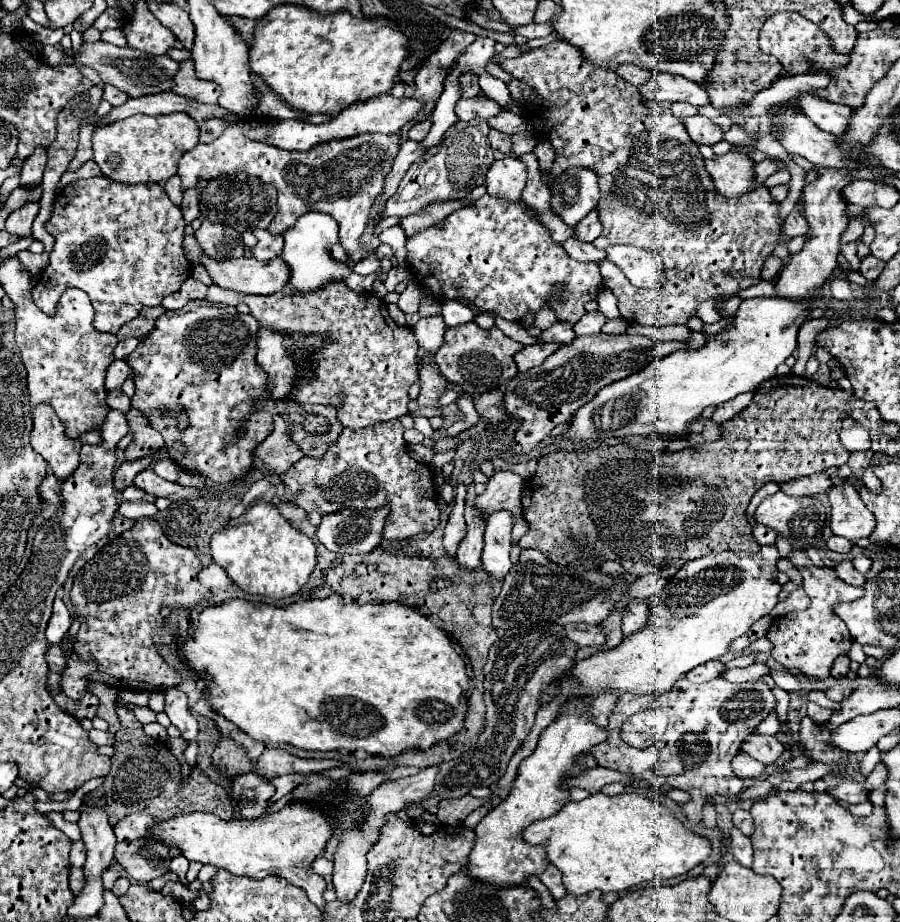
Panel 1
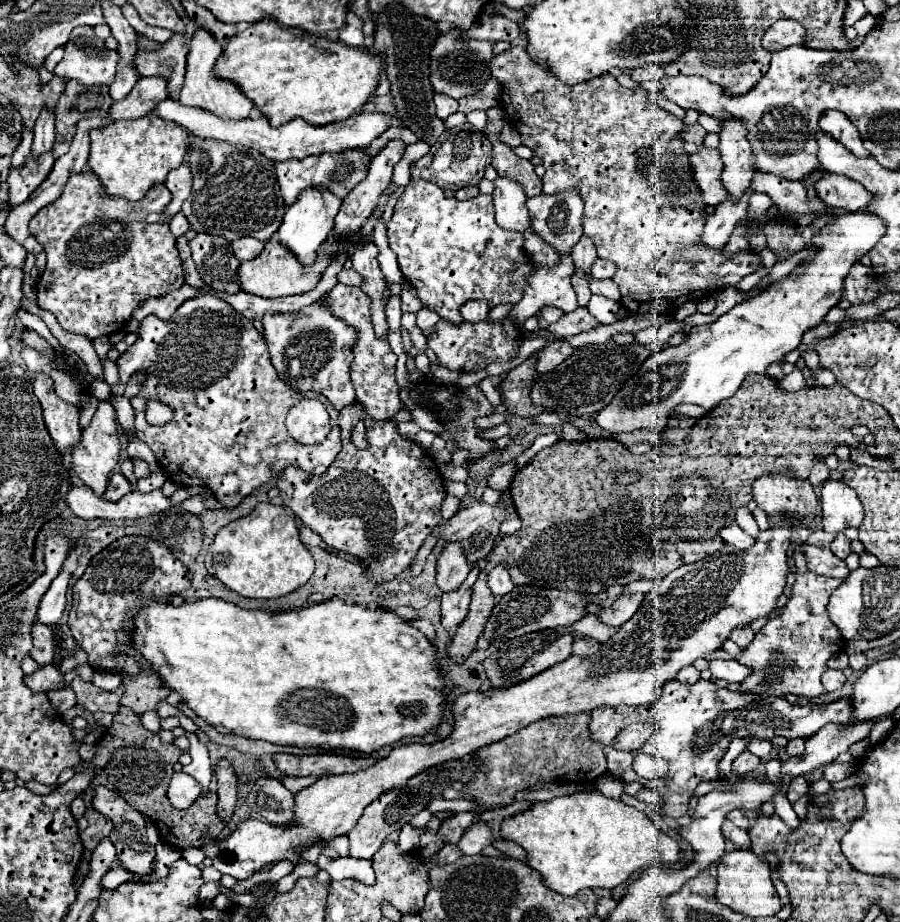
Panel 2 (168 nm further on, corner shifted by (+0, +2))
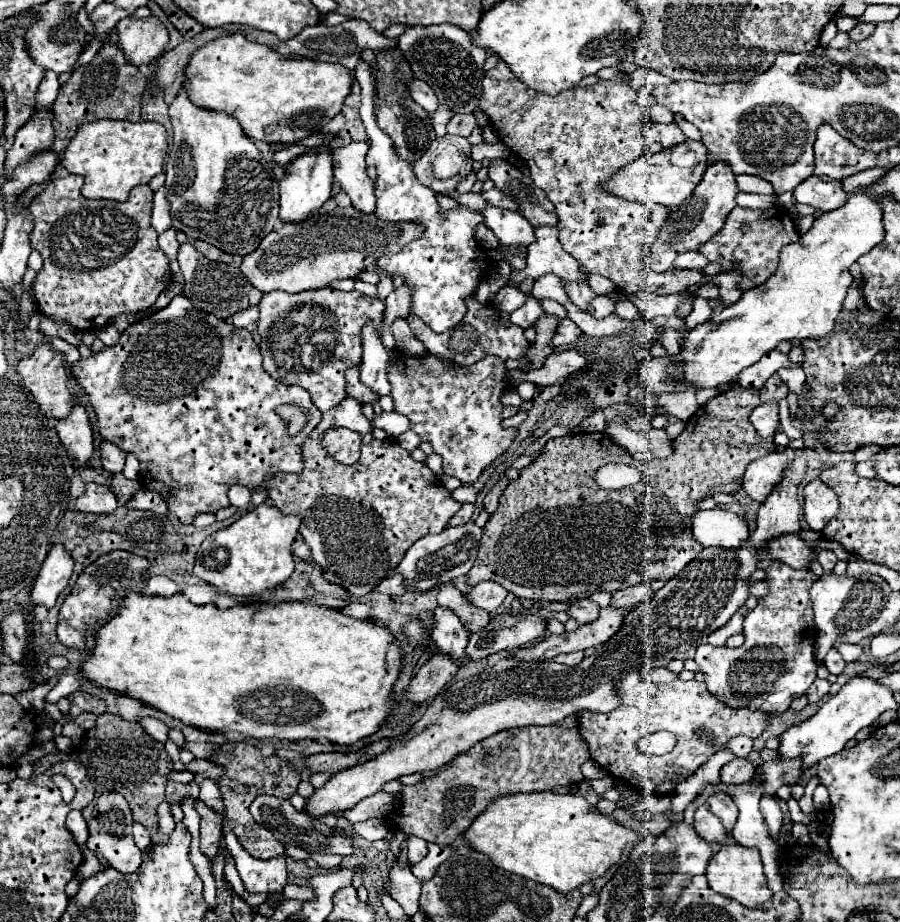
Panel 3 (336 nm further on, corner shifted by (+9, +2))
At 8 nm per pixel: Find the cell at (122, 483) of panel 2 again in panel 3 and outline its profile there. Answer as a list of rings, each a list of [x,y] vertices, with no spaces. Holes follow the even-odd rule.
[[[86,483],[84,493],[74,503],[76,511],[96,513],[96,515],[100,515],[100,513],[112,513],[112,511],[116,511],[116,507],[118,507],[118,501],[112,495],[110,487],[96,485],[96,483]]]

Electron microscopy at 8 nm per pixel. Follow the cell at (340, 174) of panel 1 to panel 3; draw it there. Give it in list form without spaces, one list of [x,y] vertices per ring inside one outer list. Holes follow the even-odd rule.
[[[160,189],[154,195],[154,209],[152,209],[152,227],[158,233],[164,233],[168,229],[172,229],[172,219],[170,219],[170,209],[168,209],[168,201],[164,201],[164,189]]]

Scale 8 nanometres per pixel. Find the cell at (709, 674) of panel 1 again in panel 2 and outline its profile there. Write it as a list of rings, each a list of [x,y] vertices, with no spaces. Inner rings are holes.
[[[693,665],[681,669],[681,673],[677,675],[677,681],[681,681],[681,683],[695,683],[697,679],[701,679],[701,673],[699,673],[699,669],[693,667]]]

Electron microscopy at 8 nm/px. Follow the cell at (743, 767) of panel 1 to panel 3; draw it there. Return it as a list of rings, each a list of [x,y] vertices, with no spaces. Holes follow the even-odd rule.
[[[734,759],[722,767],[722,781],[724,783],[740,785],[740,783],[748,783],[752,777],[754,777],[754,767],[748,759]]]

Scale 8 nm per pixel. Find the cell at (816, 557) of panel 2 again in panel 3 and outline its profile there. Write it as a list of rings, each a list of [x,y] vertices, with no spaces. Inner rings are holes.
[[[780,535],[770,539],[764,545],[764,551],[768,551],[772,555],[772,559],[784,561],[786,565],[790,565],[792,569],[810,569],[810,555],[814,553],[812,549],[808,549],[802,539],[798,535]]]

